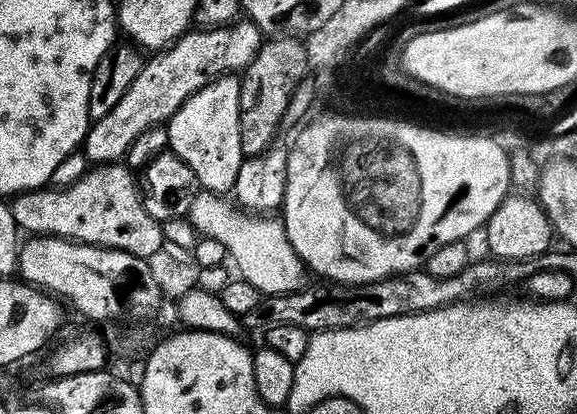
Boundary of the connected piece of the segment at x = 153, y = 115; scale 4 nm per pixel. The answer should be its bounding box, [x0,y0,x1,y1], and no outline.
[81,18,265,165]

